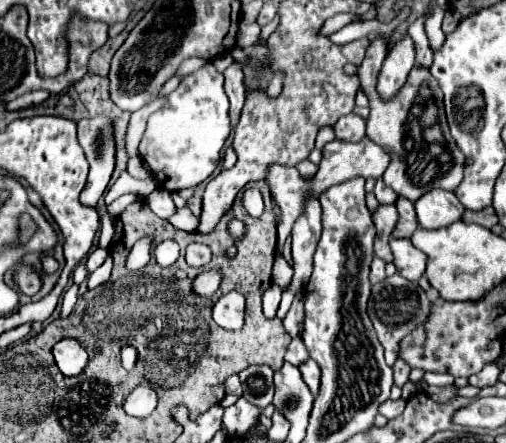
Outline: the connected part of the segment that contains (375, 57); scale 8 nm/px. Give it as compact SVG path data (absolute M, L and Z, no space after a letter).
M382 39L372 41L364 61L356 67L356 75L360 77L360 91L364 91L370 101L366 135L382 149L386 149L392 157L384 173L384 183L412 203L430 189L454 191L464 179L466 157L464 153L460 153L460 147L456 145L456 141L452 141L452 135L448 131L438 81L430 75L428 69L416 67L410 71L408 81L404 83L400 93L396 93L392 101L382 101L380 93L376 91L376 75L382 65L382 55L386 55L386 43Z

